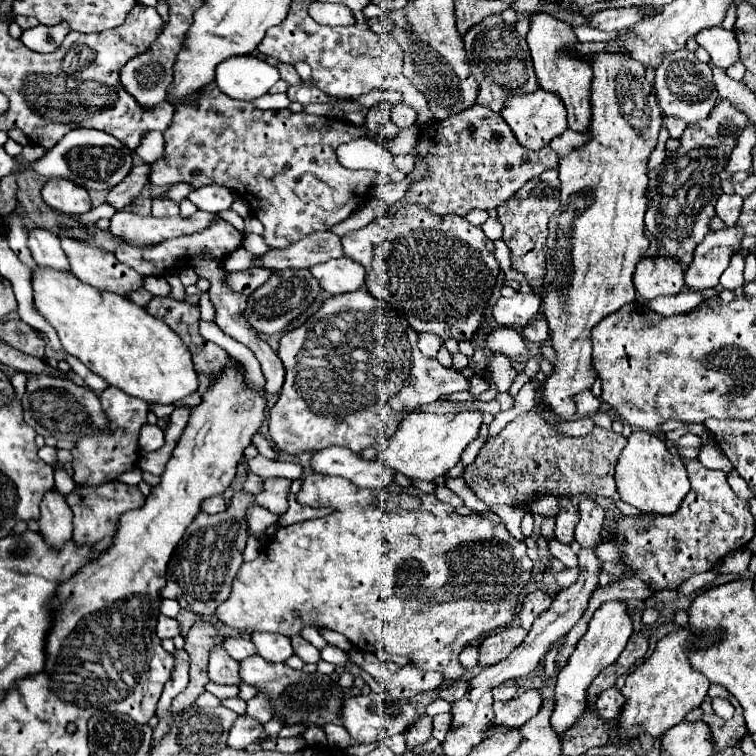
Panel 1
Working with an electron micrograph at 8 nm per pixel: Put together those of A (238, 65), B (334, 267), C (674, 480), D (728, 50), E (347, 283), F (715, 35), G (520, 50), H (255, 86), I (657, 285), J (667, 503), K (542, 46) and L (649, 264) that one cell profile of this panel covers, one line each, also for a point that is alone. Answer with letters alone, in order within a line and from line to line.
A H
B E
C J
D F
G
I L
K

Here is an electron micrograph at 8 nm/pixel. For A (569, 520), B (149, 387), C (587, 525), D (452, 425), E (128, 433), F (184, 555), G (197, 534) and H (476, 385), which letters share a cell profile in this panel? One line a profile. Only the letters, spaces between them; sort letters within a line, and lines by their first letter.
A
B
C
D
E
F G
H

